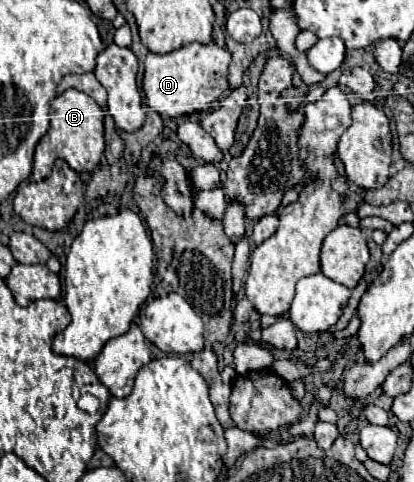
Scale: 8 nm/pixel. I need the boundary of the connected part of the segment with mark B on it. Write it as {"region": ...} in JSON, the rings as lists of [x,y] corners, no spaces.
{"region":[[[67,89],[59,97],[51,101],[51,127],[47,135],[39,141],[35,149],[35,163],[31,173],[31,181],[39,182],[51,174],[51,165],[57,159],[69,163],[69,167],[77,173],[91,171],[105,151],[103,139],[103,109],[85,93],[77,89]]]}

